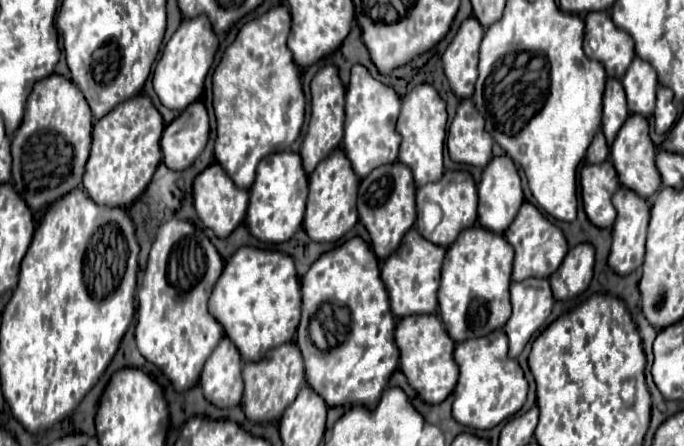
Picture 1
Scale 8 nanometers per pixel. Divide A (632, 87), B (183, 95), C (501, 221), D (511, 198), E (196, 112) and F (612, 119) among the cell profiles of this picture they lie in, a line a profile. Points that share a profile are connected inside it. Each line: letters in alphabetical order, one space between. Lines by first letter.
A
B
C D
E
F

